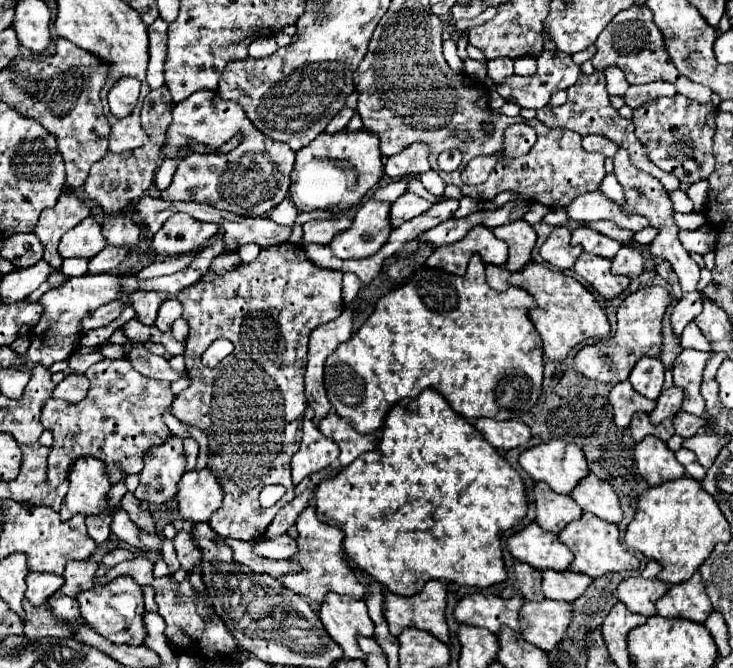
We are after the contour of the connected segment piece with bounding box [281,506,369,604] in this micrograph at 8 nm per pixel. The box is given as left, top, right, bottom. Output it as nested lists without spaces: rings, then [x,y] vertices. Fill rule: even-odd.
[[[305,508],[303,514],[299,516],[295,528],[299,530],[299,552],[293,556],[295,562],[299,562],[303,566],[301,572],[297,574],[287,574],[281,578],[281,582],[293,590],[295,594],[299,596],[305,596],[309,598],[311,602],[325,602],[325,596],[329,592],[335,592],[335,594],[347,594],[351,598],[357,598],[357,600],[365,600],[367,594],[369,594],[369,580],[367,578],[357,578],[355,576],[355,570],[353,566],[345,560],[345,552],[343,552],[343,536],[341,530],[337,526],[329,526],[329,524],[323,524],[317,514],[315,514],[315,508]]]

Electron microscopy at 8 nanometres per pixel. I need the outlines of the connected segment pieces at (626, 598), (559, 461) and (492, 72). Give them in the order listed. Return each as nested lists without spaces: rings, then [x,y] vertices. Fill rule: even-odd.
[[[653,560],[645,566],[645,570],[637,578],[623,580],[621,586],[617,588],[619,602],[623,602],[631,612],[643,614],[647,618],[655,616],[657,614],[655,602],[663,598],[663,594],[669,590],[669,586],[661,582],[657,574],[659,574],[659,568],[657,568],[657,562]]]
[[[549,440],[525,450],[519,464],[535,482],[547,482],[557,494],[571,494],[577,482],[589,474],[583,450],[565,440]]]
[[[495,58],[487,62],[487,76],[493,78],[493,82],[501,82],[503,78],[513,74],[513,60],[511,58]]]

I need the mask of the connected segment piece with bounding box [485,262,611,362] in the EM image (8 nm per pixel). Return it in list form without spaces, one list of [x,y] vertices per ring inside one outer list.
[[[529,262],[525,266],[525,270],[521,270],[521,272],[509,272],[503,266],[487,264],[485,272],[487,272],[487,282],[493,290],[505,292],[509,286],[517,286],[535,298],[537,308],[531,310],[531,320],[543,338],[543,352],[545,352],[547,360],[561,362],[567,358],[567,354],[577,344],[581,344],[589,338],[605,338],[611,330],[607,316],[605,316],[603,308],[597,304],[597,300],[593,298],[593,294],[583,284],[579,284],[575,278],[571,278],[563,272],[549,270],[535,262]]]

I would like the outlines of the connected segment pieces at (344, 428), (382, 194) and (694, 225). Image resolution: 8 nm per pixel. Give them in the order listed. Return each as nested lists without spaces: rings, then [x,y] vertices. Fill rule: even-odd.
[[[335,412],[327,414],[319,422],[319,430],[327,438],[333,438],[339,444],[339,448],[341,448],[339,462],[341,462],[343,468],[349,466],[359,454],[377,448],[377,436],[375,434],[359,434],[357,430],[353,430],[349,426],[349,422],[339,418]]]
[[[397,180],[397,182],[391,182],[391,184],[387,184],[387,186],[381,186],[381,188],[375,190],[373,198],[385,200],[385,202],[393,202],[395,198],[399,198],[401,194],[407,192],[407,182],[409,182],[409,180]]]
[[[675,212],[673,220],[677,222],[677,226],[681,230],[697,230],[697,228],[701,228],[705,224],[703,214],[679,214],[679,212]]]

